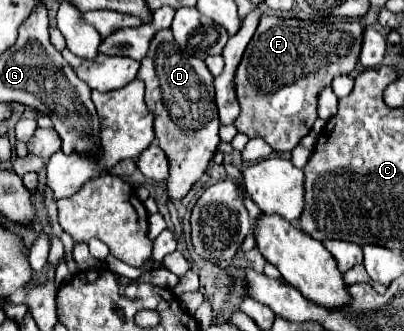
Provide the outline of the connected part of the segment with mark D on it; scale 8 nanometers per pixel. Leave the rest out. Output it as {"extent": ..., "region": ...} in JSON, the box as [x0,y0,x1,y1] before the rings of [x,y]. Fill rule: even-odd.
{"extent":[138,29,220,199],"region":[[[162,29],[150,41],[150,49],[142,59],[138,79],[146,83],[146,103],[154,111],[156,139],[170,159],[170,177],[166,181],[168,193],[172,199],[182,199],[204,175],[216,145],[220,143],[214,77],[202,59],[194,59],[176,47],[170,29]]]}

